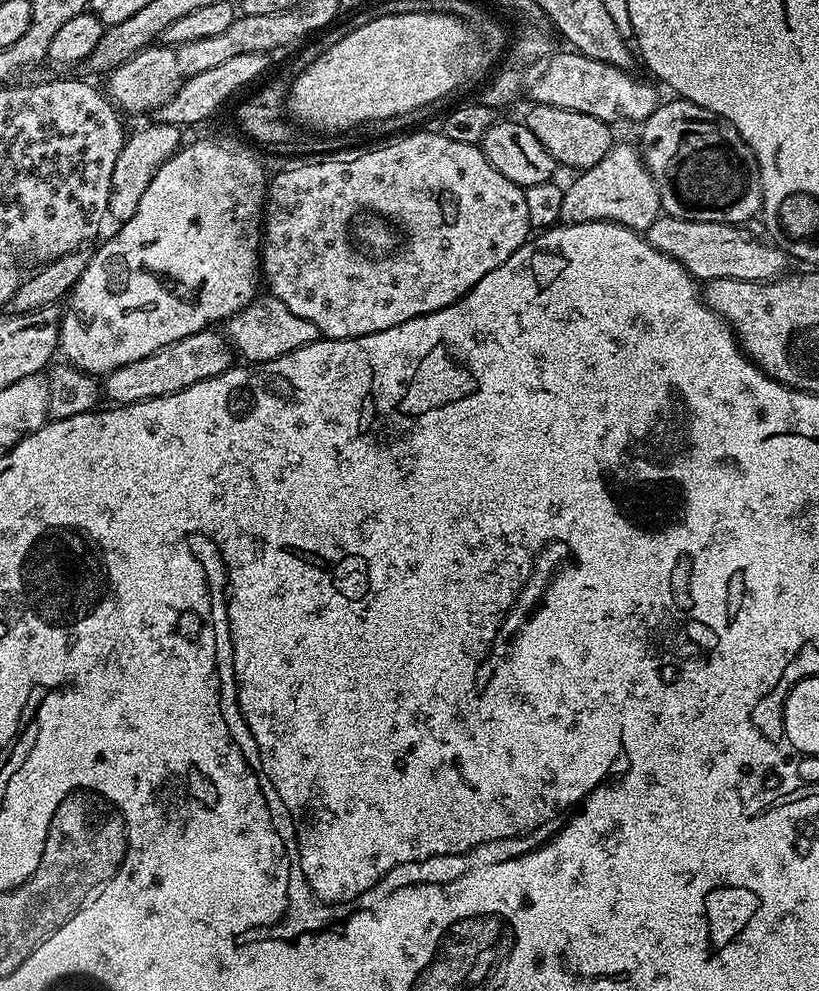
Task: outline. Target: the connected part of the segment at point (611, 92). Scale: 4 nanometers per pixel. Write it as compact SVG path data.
M572 50L554 55L530 88L533 103L558 106L576 113L590 114L607 124L620 120L643 122L660 103L657 90L632 78L625 69L610 66L598 59L586 58Z

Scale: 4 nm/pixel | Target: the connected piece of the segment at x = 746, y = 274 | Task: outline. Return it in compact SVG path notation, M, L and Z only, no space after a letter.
M662 214L650 225L646 238L654 250L672 256L674 262L681 264L697 282L718 278L778 280L789 271L788 253L771 242L756 239L744 226L722 222L694 222Z

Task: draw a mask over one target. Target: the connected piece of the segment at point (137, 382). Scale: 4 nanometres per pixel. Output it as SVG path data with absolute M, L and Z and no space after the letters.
M220 330L195 332L186 338L178 338L178 342L170 342L170 346L162 346L162 350L154 350L146 358L138 358L138 362L130 362L126 366L118 366L118 370L107 373L102 380L103 395L109 396L113 405L137 404L139 400L162 398L166 394L174 394L178 390L186 390L194 386L194 382L206 382L228 368L233 367L234 349L228 342L227 335Z

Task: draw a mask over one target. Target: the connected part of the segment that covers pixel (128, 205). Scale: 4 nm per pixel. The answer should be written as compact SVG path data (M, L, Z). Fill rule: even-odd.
M153 122L125 139L118 154L118 162L114 162L114 174L110 174L108 216L111 219L123 222L135 214L138 202L142 202L142 194L146 194L146 186L150 186L156 171L181 147L180 132L177 125Z

